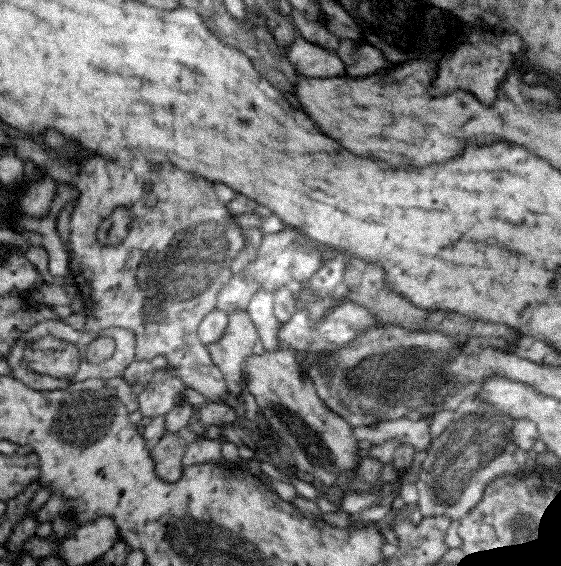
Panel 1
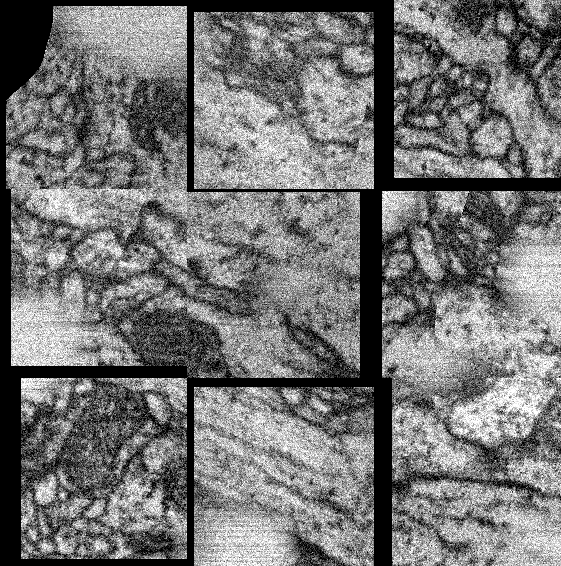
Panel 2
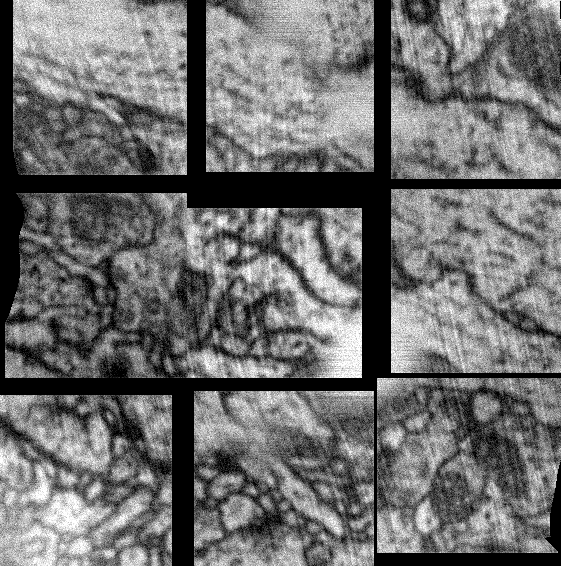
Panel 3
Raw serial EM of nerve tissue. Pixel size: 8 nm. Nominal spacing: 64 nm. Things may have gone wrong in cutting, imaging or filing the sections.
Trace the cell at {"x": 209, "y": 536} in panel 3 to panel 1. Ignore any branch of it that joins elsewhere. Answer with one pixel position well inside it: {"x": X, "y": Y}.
{"x": 169, "y": 452}

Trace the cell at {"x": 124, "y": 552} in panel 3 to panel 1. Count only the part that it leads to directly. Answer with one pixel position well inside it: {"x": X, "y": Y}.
{"x": 91, "y": 542}

